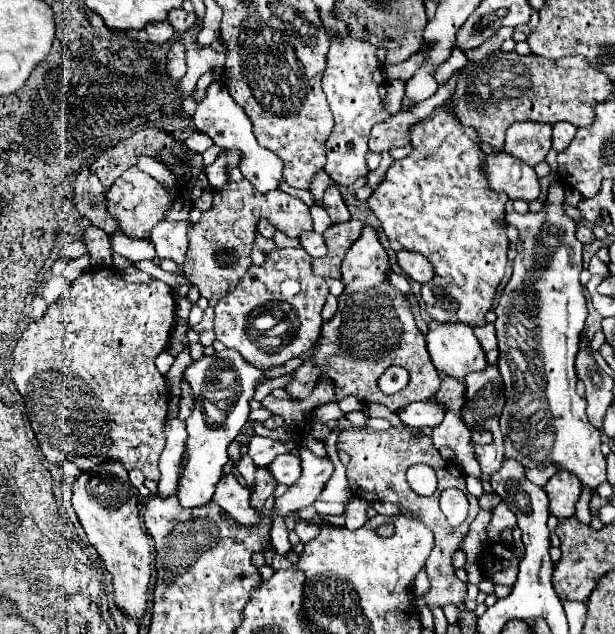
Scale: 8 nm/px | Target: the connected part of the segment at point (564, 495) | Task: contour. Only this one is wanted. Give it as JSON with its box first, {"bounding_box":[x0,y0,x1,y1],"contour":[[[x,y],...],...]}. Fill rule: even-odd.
{"bounding_box":[545,471,581,519],"contour":[[[557,471],[545,485],[549,497],[549,511],[559,519],[569,519],[575,515],[575,505],[581,495],[579,479],[569,471]]]}

